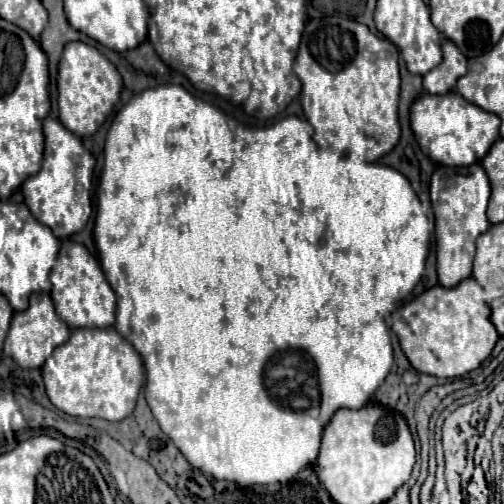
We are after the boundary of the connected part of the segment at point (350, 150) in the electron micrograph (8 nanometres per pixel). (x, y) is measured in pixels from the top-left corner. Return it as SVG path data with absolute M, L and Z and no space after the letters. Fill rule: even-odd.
M328 16L308 20L298 56L294 60L294 72L302 82L302 108L306 114L305 120L310 124L310 136L320 148L330 148L340 156L356 154L366 162L376 162L396 146L400 138L400 72L398 50L392 42L374 36L364 24L350 18Z

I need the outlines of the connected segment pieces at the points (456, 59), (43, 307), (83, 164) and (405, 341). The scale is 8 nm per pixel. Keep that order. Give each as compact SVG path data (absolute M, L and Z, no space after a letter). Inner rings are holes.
M450 40L442 44L442 58L442 64L424 76L424 90L434 96L450 94L456 88L458 78L468 72L466 56Z
M36 292L30 298L30 306L24 312L16 312L10 322L10 330L4 342L4 356L12 358L20 368L42 368L52 350L70 338L70 328L60 320L54 310L52 298L46 292Z
M54 118L44 120L44 136L46 136L46 148L44 148L42 168L36 176L30 176L22 184L22 194L24 194L24 204L30 208L32 216L36 216L40 224L48 226L56 238L64 240L80 232L92 213L94 158L82 146L82 140Z
M474 278L462 280L456 288L436 286L404 304L392 314L392 330L410 364L420 374L456 378L476 370L492 352L498 332L488 320L484 290Z

